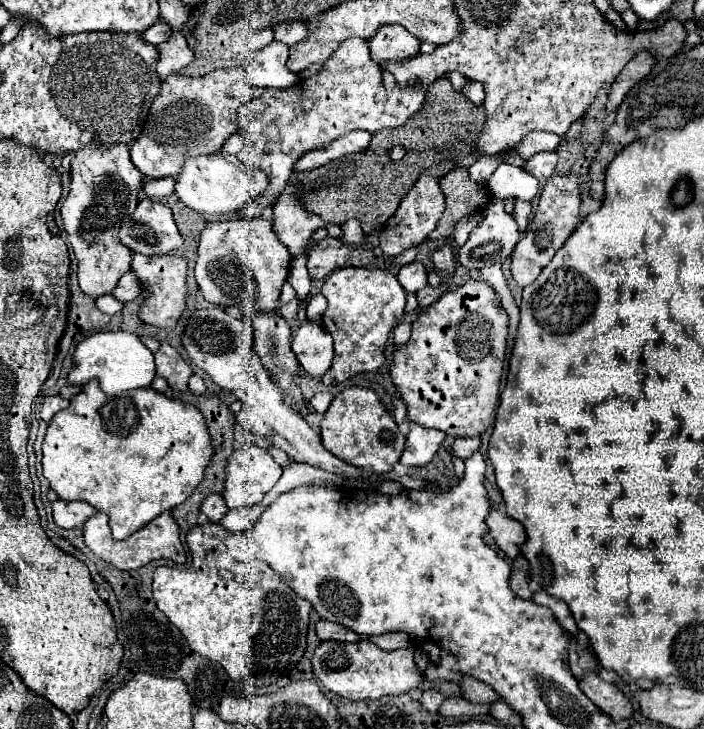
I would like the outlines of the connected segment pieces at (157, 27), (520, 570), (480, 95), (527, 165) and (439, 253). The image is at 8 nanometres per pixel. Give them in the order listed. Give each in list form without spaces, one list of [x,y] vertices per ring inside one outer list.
[[[156,22],[156,24],[150,26],[148,30],[144,30],[144,32],[140,34],[140,38],[142,38],[146,44],[154,44],[154,46],[158,46],[158,44],[164,42],[166,38],[170,38],[170,34],[172,34],[172,28],[170,28],[168,24],[164,24],[164,22]]]
[[[518,556],[512,564],[512,572],[510,572],[510,588],[514,590],[514,594],[518,598],[530,600],[532,598],[532,590],[528,588],[528,562],[524,556]]]
[[[468,82],[466,90],[464,90],[464,96],[470,98],[476,106],[482,106],[482,102],[484,102],[484,88],[482,88],[482,84],[478,84],[478,82]]]
[[[558,150],[538,152],[538,154],[530,156],[530,158],[524,162],[522,168],[524,168],[528,174],[536,176],[538,180],[548,180],[548,178],[554,174],[556,162],[558,162]]]
[[[444,246],[444,248],[438,248],[436,252],[432,252],[432,262],[434,262],[436,270],[452,274],[454,272],[454,254],[452,254],[452,248]]]

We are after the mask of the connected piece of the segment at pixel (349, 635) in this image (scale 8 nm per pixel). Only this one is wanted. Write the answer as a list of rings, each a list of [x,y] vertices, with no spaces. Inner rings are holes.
[[[328,620],[316,622],[316,634],[320,640],[336,640],[336,642],[358,642],[360,640],[360,636],[354,634],[352,630],[346,630],[344,626],[338,626]]]

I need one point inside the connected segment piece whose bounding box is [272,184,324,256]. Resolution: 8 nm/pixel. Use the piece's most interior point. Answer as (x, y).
(294, 226)

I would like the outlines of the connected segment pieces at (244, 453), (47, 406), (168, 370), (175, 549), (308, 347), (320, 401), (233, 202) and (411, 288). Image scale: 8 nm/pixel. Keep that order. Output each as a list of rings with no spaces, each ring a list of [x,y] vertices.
[[[242,444],[238,446],[232,456],[228,458],[228,466],[226,466],[226,482],[224,482],[224,502],[228,508],[248,508],[258,504],[264,494],[278,482],[282,474],[282,468],[274,462],[274,458],[270,456],[270,452],[266,448],[260,448],[256,444]]]
[[[48,396],[48,398],[44,400],[44,404],[42,404],[40,416],[42,416],[42,420],[44,420],[46,424],[50,424],[52,416],[54,416],[56,412],[64,410],[66,406],[70,406],[70,402],[68,402],[68,400],[64,400],[62,396]]]
[[[160,344],[156,356],[156,372],[158,376],[166,378],[170,388],[176,392],[188,392],[188,380],[192,376],[192,366],[180,356],[176,348],[170,344]]]
[[[96,512],[86,524],[84,524],[84,540],[86,546],[104,562],[112,564],[118,570],[134,570],[134,568],[142,568],[152,560],[160,560],[160,558],[168,558],[174,564],[186,564],[186,554],[184,548],[180,544],[180,528],[174,522],[170,512],[160,514],[158,518],[154,518],[152,522],[148,522],[144,528],[140,528],[134,536],[116,542],[110,534],[110,526],[108,526],[108,516],[102,512]]]
[[[316,322],[300,324],[292,340],[292,350],[300,366],[310,376],[322,376],[332,366],[332,358],[334,358],[332,338]]]
[[[318,392],[318,394],[314,394],[314,398],[310,400],[310,406],[316,410],[316,412],[326,412],[328,410],[328,406],[330,406],[330,402],[332,402],[332,394],[328,394],[328,392]]]
[[[216,152],[210,156],[188,158],[176,178],[174,194],[178,196],[182,204],[210,218],[210,216],[220,216],[220,214],[232,214],[244,208],[248,200],[258,198],[266,188],[268,188],[266,174],[246,166],[238,156]]]
[[[410,262],[400,268],[398,280],[406,292],[418,292],[428,284],[426,268],[422,266],[422,262]]]

